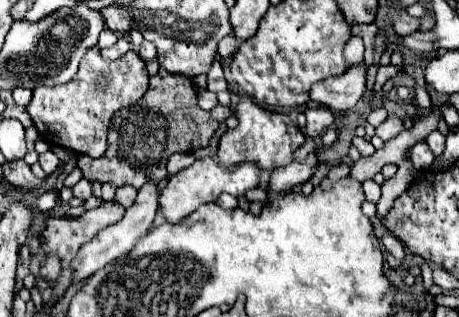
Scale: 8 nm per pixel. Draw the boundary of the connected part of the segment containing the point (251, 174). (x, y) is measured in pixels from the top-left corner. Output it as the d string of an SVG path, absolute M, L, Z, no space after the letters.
M213 157L197 159L193 165L185 167L183 171L167 177L167 185L161 189L161 195L159 195L159 211L163 213L165 221L173 225L189 217L189 213L197 211L199 205L215 201L219 193L231 193L233 197L245 195L245 191L257 187L257 183L259 183L259 169L253 163L235 165L227 169L227 167L219 167Z

